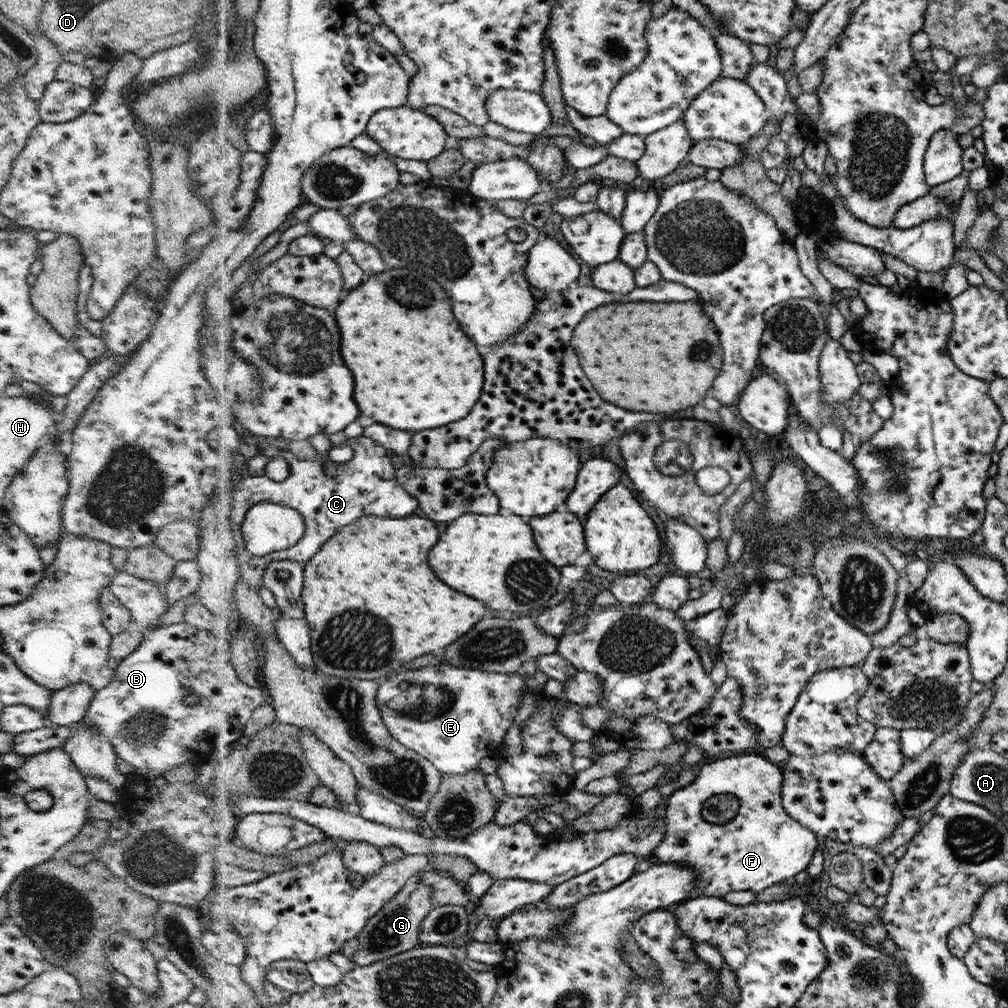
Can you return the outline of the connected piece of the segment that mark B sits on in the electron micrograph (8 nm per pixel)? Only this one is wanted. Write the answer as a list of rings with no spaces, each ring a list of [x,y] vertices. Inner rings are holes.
[[[182,620],[143,633],[143,641],[138,648],[119,661],[113,679],[102,690],[95,692],[82,721],[69,726],[47,724],[38,730],[19,732],[14,735],[12,751],[27,757],[63,748],[78,724],[86,723],[98,728],[115,746],[119,758],[134,766],[135,770],[151,768],[163,776],[182,764],[204,764],[204,768],[200,768],[204,776],[215,756],[231,756],[232,744],[245,738],[246,726],[250,724],[254,712],[269,700],[269,691],[265,686],[250,686],[238,674],[233,663],[232,633],[202,630]]]

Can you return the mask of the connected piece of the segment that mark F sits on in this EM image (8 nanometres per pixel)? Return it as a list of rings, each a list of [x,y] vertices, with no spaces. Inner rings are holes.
[[[760,751],[705,761],[696,773],[695,780],[689,786],[676,790],[668,796],[664,806],[665,838],[657,848],[654,848],[651,859],[658,864],[693,866],[693,872],[697,872],[699,878],[697,890],[700,890],[700,894],[704,894],[704,897],[716,896],[721,899],[731,892],[758,893],[764,888],[773,887],[776,883],[794,878],[796,874],[809,867],[814,852],[819,849],[818,838],[814,832],[801,826],[786,813],[781,798],[784,772],[779,764],[766,759]],[[721,794],[732,794],[741,802],[739,814],[728,824],[710,824],[702,817],[703,804]]]

